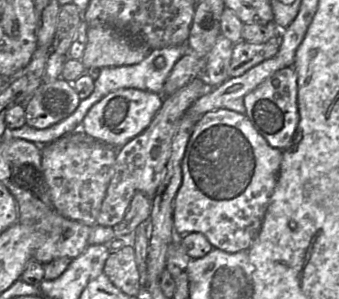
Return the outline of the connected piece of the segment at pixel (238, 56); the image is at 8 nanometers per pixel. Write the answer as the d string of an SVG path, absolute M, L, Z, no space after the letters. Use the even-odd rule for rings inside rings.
M279 37L266 43L255 44L245 40L233 45L229 77L239 77L255 65L274 57L280 47Z

